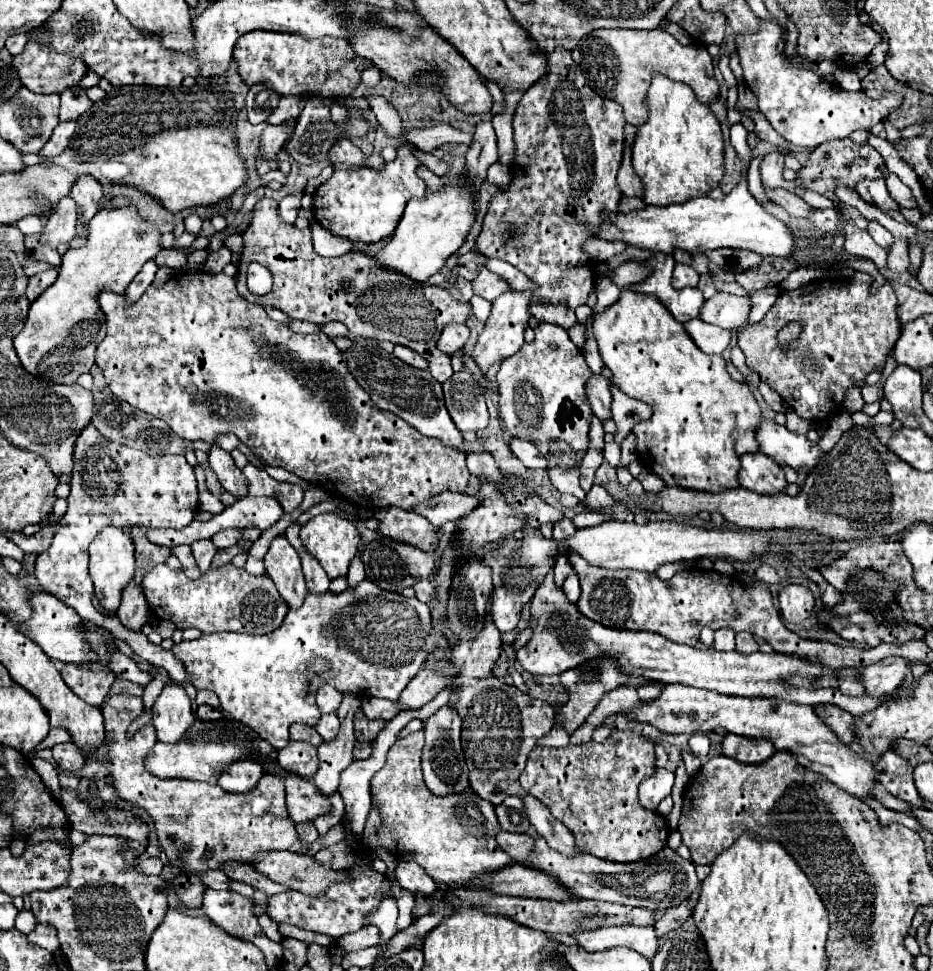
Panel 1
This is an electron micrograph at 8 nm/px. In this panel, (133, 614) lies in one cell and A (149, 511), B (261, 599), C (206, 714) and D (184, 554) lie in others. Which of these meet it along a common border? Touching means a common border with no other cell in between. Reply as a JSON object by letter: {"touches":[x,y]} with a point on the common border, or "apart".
{"A":{"touches":[125,626]},"B":{"touches":[146,599]},"C":"apart","D":"apart"}

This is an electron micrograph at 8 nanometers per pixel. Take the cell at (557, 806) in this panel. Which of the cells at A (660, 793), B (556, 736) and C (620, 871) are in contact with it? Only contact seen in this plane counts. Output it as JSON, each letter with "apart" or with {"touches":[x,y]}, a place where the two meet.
{"A":{"touches":[637,793]},"B":{"touches":[552,746]},"C":{"touches":[624,862]}}

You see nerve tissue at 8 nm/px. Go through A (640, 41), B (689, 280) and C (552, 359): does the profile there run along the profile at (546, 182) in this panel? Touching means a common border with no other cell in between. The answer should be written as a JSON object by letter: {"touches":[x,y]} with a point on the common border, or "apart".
{"A":{"touches":[594,90]},"B":"apart","C":{"touches":[514,353]}}

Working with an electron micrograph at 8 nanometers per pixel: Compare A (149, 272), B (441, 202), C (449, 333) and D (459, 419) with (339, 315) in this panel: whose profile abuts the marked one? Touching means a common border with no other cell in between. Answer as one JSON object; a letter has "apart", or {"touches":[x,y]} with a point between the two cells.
{"A":"apart","B":{"touches":[397,272]},"C":{"touches":[440,335]},"D":{"touches":[448,378]}}

